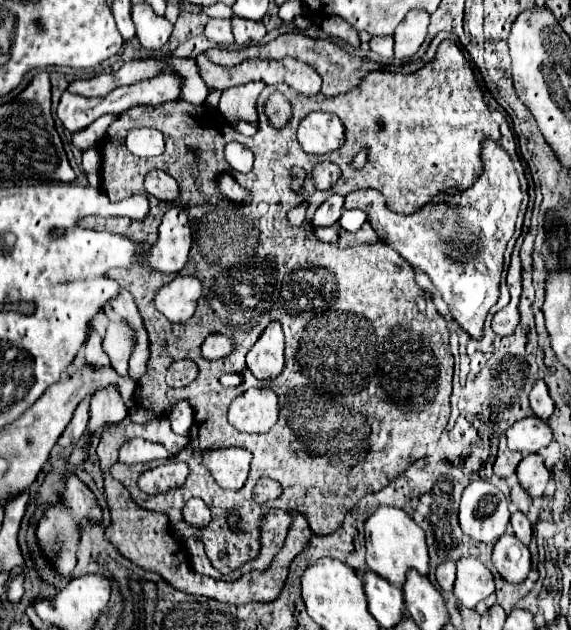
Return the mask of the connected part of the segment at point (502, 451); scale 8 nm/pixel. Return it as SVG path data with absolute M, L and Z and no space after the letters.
M502 437L500 439L500 447L498 447L498 457L496 457L496 463L494 463L494 473L498 477L510 477L510 475L514 475L520 459L522 459L522 455L510 451L506 447L506 437Z

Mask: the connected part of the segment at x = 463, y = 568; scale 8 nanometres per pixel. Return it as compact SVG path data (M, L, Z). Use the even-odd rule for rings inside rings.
M478 559L458 561L458 579L454 585L454 595L460 605L474 609L480 601L494 593L494 577Z

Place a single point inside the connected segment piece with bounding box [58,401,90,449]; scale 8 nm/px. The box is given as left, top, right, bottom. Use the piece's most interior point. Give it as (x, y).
(74, 431)

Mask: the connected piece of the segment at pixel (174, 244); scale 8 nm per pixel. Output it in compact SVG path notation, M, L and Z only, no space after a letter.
M172 207L161 221L158 243L148 251L148 263L162 273L178 273L186 265L192 245L190 217L184 207Z

